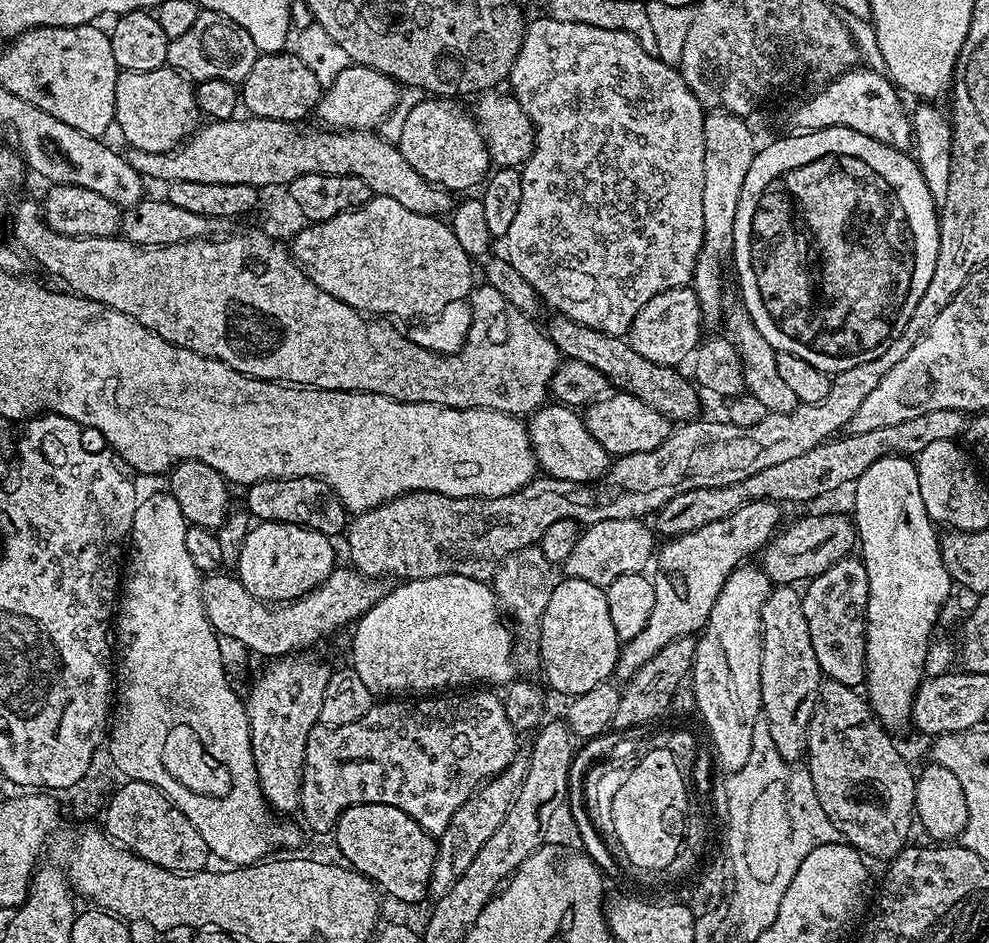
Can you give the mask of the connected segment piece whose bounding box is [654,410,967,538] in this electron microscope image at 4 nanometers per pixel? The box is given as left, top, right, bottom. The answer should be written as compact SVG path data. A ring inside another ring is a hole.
M932 410L895 426L884 426L865 434L846 434L832 438L796 458L790 458L789 461L780 462L775 466L768 466L765 470L760 470L757 474L743 479L742 482L731 483L730 486L703 487L702 490L686 491L677 498L672 498L655 515L654 528L661 537L671 538L690 533L691 530L709 525L710 522L720 521L751 501L770 501L779 504L808 502L846 484L855 483L856 478L882 457L907 456L910 458L926 449L932 442L959 439L966 429L965 413Z

